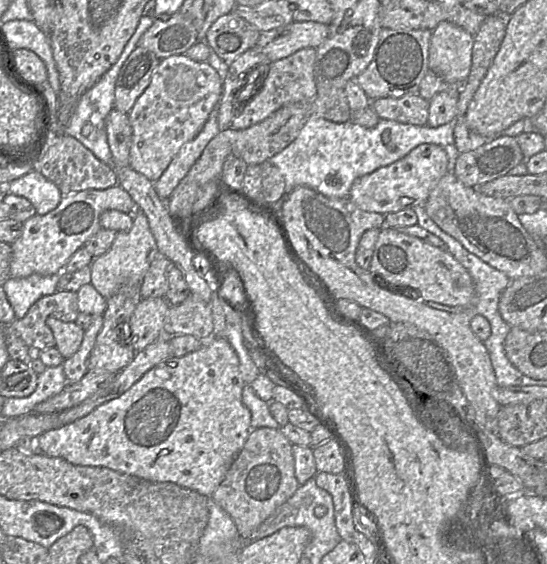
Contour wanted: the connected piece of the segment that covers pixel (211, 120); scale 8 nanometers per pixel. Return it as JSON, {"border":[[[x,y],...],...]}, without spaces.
{"border":[[[218,104],[210,113],[202,130],[183,144],[159,179],[153,181],[154,189],[162,200],[167,200],[192,165],[201,156],[206,145],[220,132]]]}

